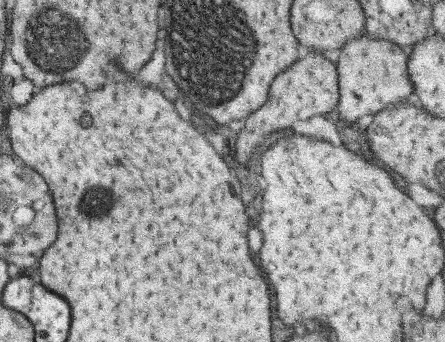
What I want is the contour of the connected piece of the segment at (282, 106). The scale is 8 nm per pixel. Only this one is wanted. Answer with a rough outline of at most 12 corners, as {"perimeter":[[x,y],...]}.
{"perimeter":[[309,53],[277,75],[247,119],[245,165],[273,131],[333,111],[336,65]]}

